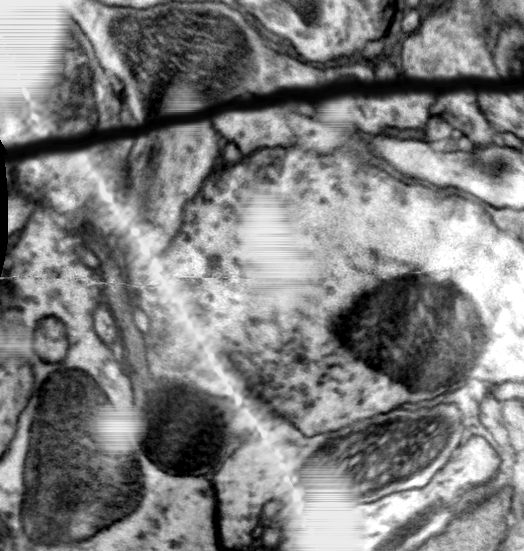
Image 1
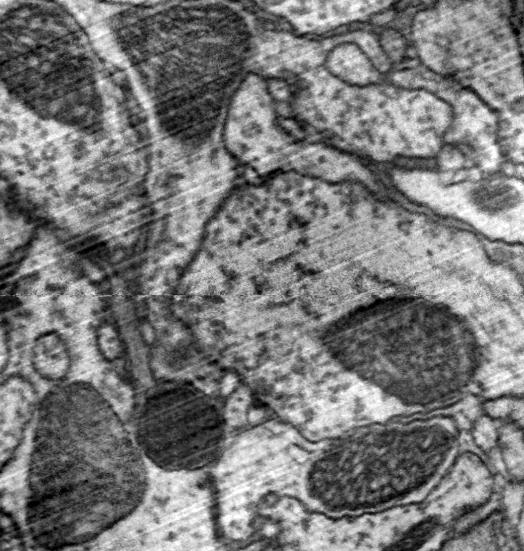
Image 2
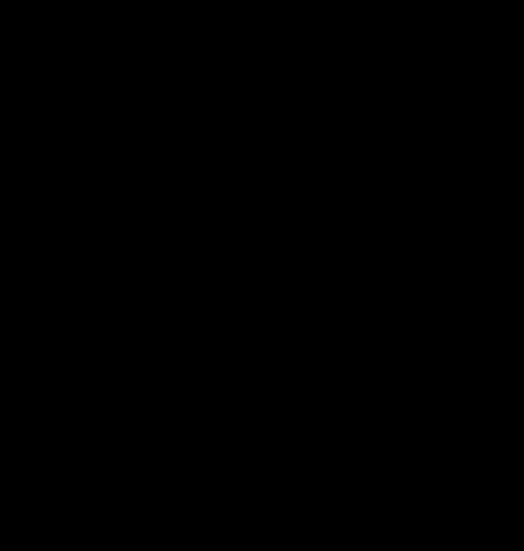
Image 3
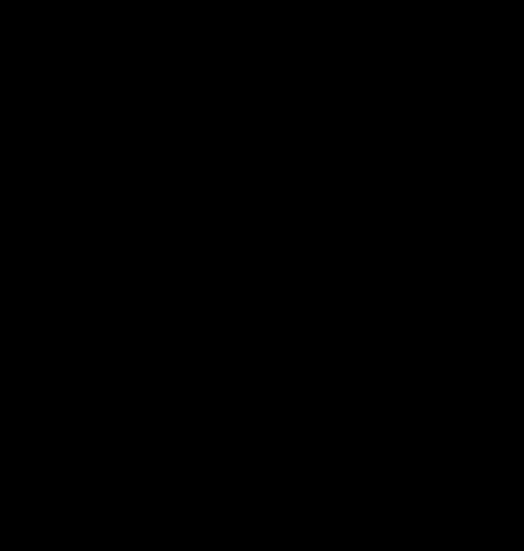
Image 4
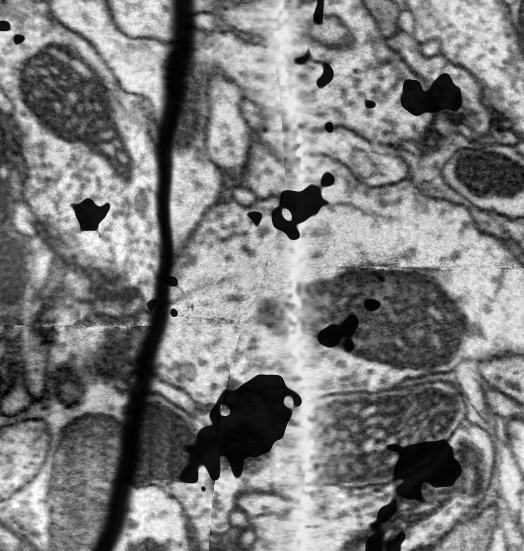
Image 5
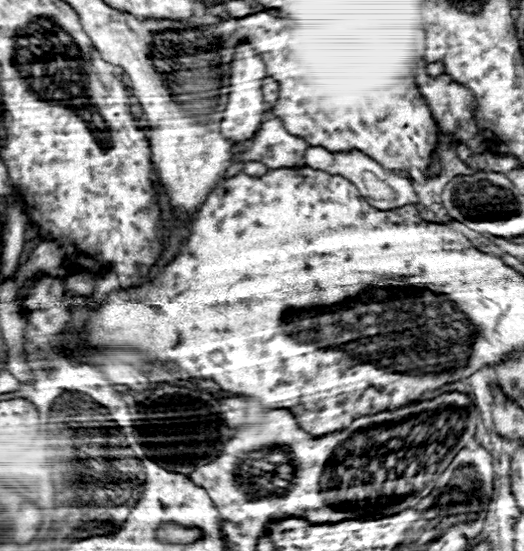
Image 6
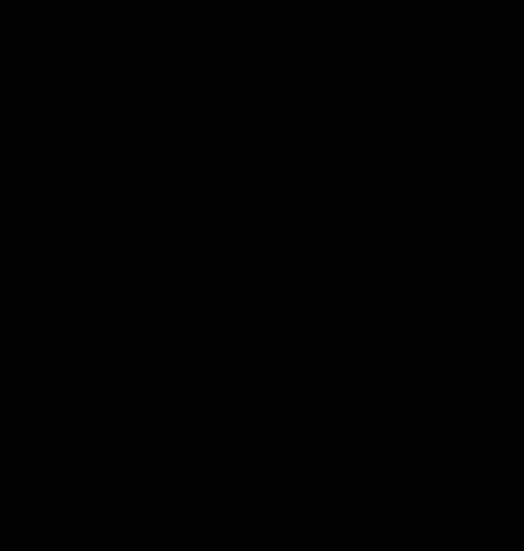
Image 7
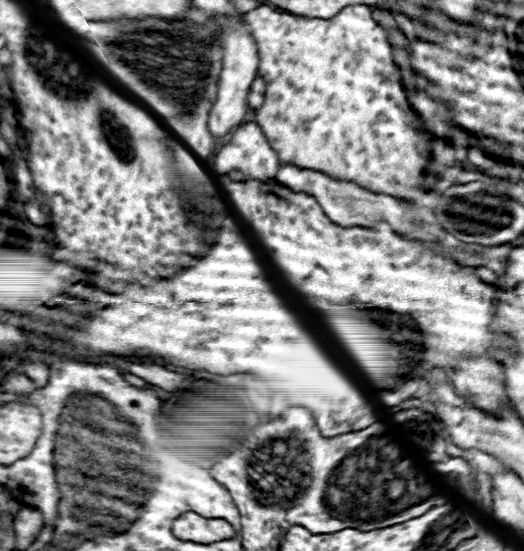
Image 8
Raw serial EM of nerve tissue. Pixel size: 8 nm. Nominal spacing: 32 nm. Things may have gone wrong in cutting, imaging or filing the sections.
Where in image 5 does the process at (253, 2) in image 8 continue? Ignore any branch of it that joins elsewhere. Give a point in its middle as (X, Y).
(203, 21)

